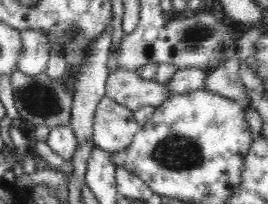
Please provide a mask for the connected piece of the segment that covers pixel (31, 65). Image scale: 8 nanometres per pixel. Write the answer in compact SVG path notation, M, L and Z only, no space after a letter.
M25 30L21 33L21 56L17 62L19 72L27 76L37 76L46 71L51 48L51 42L45 33L37 30Z

